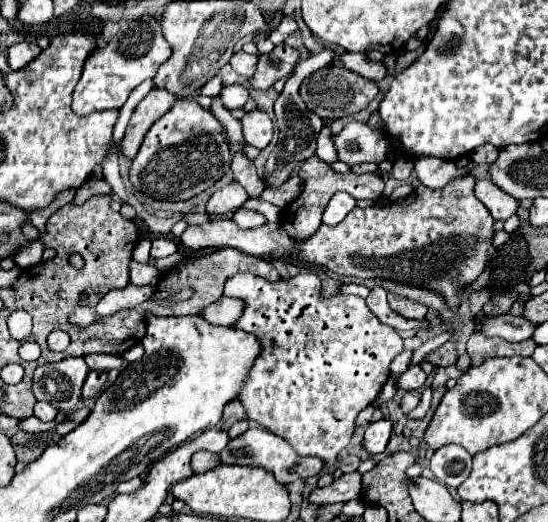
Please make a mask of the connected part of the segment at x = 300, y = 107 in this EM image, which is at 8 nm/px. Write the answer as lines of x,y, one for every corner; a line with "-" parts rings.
323,49
321,53
317,53
317,55
313,55
313,57
305,59
305,61
301,61
301,63
297,65
297,71
287,79
283,91
279,93
279,97
277,97
277,101
275,101
275,117
277,117
279,141
277,141
273,153
269,155
267,165
265,165
265,173
263,173
263,177
271,183
269,187
279,187
279,185
283,185
283,183
291,177
291,171
293,171
301,161
309,159
309,157
315,153
315,141
317,141
317,135
319,135
319,131
321,131
321,127
323,127
323,119
317,117
313,111
307,109
305,101
303,101
301,95
299,95
299,87
301,87
301,81
303,81
307,75
311,75
311,73
317,71
317,69
327,67
333,57
335,57
333,51

